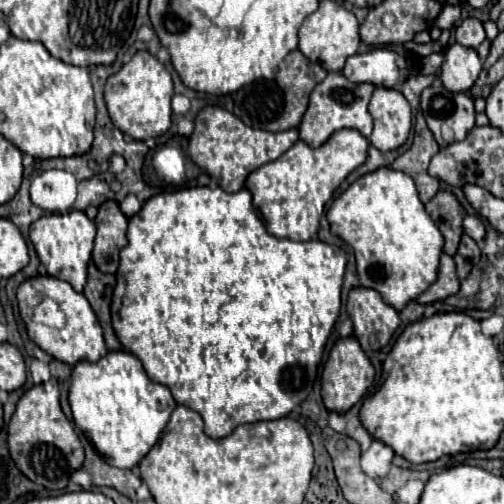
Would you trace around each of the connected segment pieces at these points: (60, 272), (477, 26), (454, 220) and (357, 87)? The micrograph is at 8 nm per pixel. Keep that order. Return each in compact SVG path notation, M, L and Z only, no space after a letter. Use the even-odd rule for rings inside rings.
M72 210L68 214L44 214L30 226L30 240L38 252L40 262L44 262L46 272L68 282L74 290L84 290L88 278L88 262L92 258L96 226L94 222L80 210Z
M466 18L460 22L460 26L456 28L456 42L468 48L478 48L484 42L486 34L484 34L484 26L480 20L476 18Z
M438 192L428 204L426 212L432 216L432 220L438 224L442 236L444 236L444 252L454 256L460 244L460 236L464 232L462 220L466 216L464 208L456 200L452 192Z
M328 74L310 94L308 110L298 126L300 138L312 148L320 148L336 130L342 128L360 130L368 138L373 131L373 118L368 112L368 102L372 92L374 92L372 84L354 84L348 82L344 74Z

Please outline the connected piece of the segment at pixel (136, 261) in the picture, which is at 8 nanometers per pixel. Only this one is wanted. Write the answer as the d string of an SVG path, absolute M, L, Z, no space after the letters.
M208 186L156 194L146 200L142 210L128 220L128 244L120 250L120 268L116 272L116 288L112 298L112 326L124 350L140 358L150 380L168 386L178 404L196 410L202 416L204 432L210 438L226 438L240 424L278 420L288 416L292 408L310 394L310 384L316 378L326 340L340 314L340 288L344 280L344 268L346 256L334 246L328 246L320 240L292 242L268 234L256 208L252 206L252 194L246 188L234 194L228 194L222 188Z

